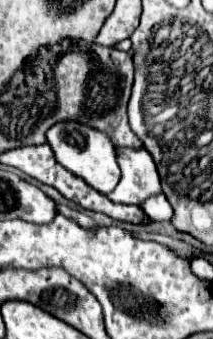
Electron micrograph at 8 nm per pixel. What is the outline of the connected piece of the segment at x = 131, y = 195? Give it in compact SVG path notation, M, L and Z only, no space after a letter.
M117 149L117 163L123 175L115 191L107 195L111 201L141 205L147 197L161 193L157 167L145 149Z

